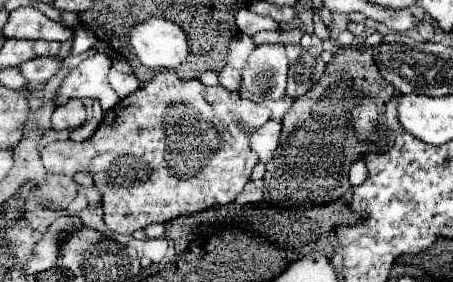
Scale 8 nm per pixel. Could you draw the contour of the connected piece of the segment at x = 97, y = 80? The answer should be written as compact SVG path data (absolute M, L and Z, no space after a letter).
M103 50L80 62L56 90L54 104L62 106L70 98L94 98L102 110L110 110L120 100L108 82L110 66L111 60Z

